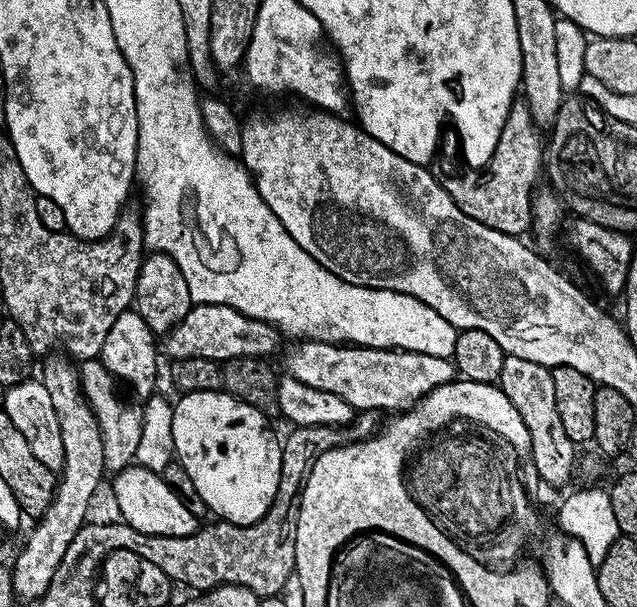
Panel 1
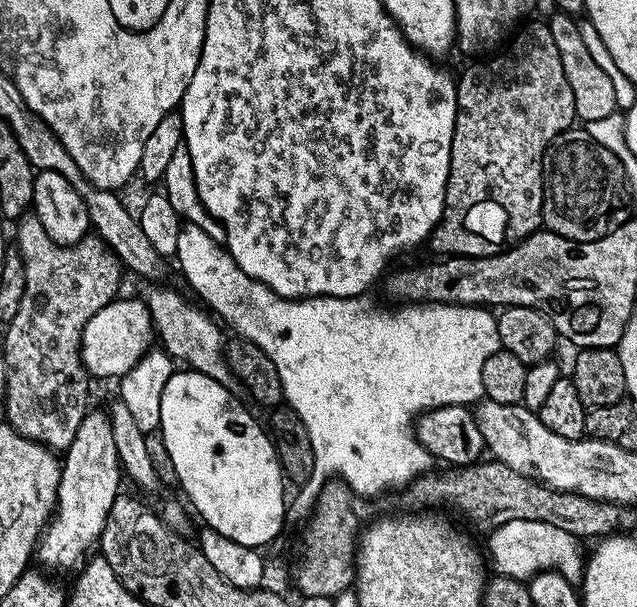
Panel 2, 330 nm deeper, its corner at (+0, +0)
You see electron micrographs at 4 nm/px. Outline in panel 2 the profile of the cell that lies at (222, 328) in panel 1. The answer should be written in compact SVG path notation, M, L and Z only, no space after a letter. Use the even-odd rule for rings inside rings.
M143 299L112 300L80 331L80 357L89 377L113 376L119 378L135 366L136 361L149 351L154 344L154 329L152 315L148 312L148 305Z

